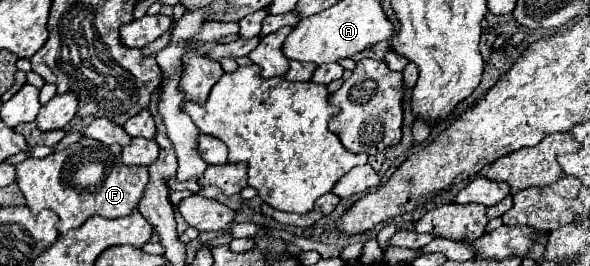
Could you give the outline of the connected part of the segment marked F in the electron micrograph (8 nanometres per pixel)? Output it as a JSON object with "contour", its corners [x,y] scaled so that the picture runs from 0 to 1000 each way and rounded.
{"contour":[[[136,519],[129,541],[78,594],[47,594],[27,617],[27,692],[54,797],[81,782],[98,805],[102,880],[136,857],[159,805],[176,820],[217,812],[244,722],[251,639],[241,624],[214,624],[203,571],[207,556],[200,541],[183,549],[156,519]]]}

